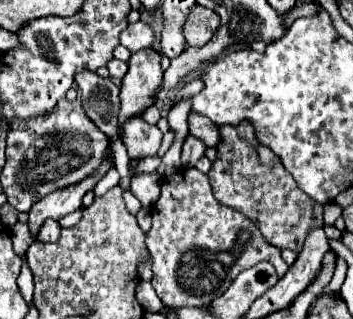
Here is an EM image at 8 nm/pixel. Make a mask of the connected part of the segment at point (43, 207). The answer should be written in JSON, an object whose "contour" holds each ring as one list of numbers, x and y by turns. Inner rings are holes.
{"contour":[[106,159,100,169,96,171,96,175,88,177,88,181,84,179,80,185,72,185,68,189,60,189,56,193,50,193,48,197,42,197,36,205,32,205,32,211,30,211,30,221,28,221,28,227,30,227,30,233,36,235,40,231,40,227,44,225,46,219,62,219,64,215,76,211,78,207,82,207,82,197,86,191,90,191,104,175,106,171,110,169,110,161]]}

